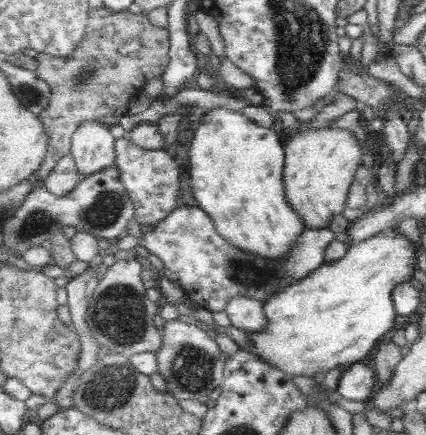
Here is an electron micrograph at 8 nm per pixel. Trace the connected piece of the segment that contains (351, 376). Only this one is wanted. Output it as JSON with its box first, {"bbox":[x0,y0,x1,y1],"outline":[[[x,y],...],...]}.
{"bbox":[336,363,378,400],"outline":[[[355,363],[340,376],[336,391],[347,400],[370,400],[378,382],[376,376],[370,363]]]}

